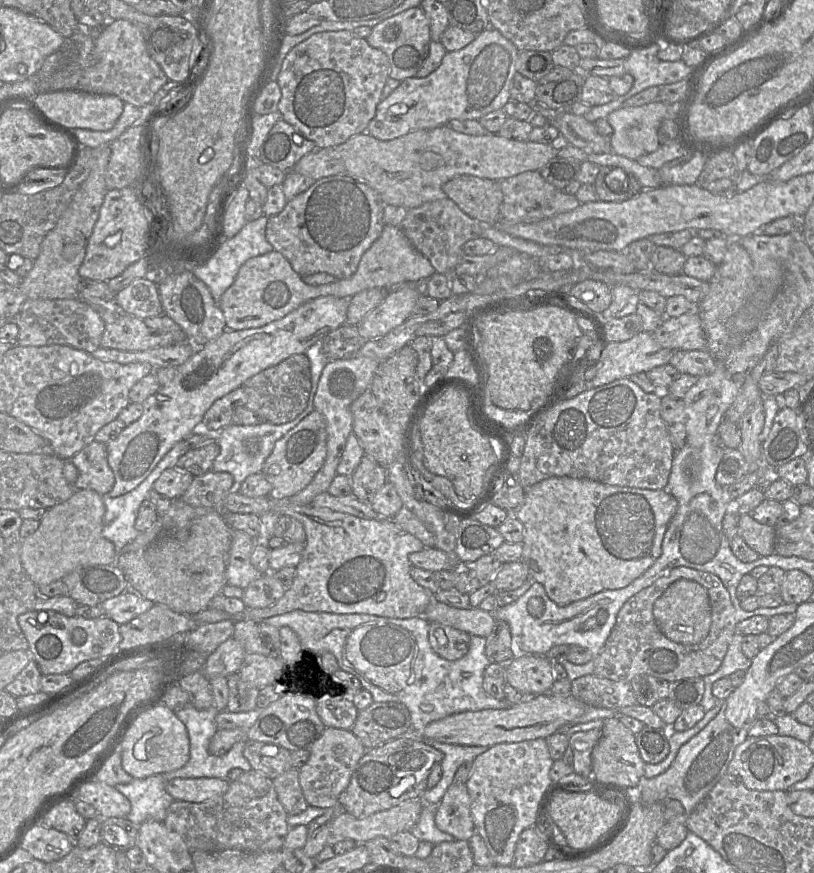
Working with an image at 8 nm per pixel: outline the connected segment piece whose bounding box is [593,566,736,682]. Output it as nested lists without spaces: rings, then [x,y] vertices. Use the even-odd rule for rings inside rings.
[[[685,566],[675,567],[653,584],[629,598],[621,607],[603,649],[595,657],[593,674],[597,677],[624,682],[630,682],[635,676],[641,674],[669,682],[704,677],[719,669],[735,632],[736,611],[731,602],[730,594],[721,579],[710,572]],[[679,579],[698,582],[707,590],[709,595],[711,627],[707,637],[697,644],[685,645],[671,641],[660,631],[654,619],[654,602],[672,583]]]

